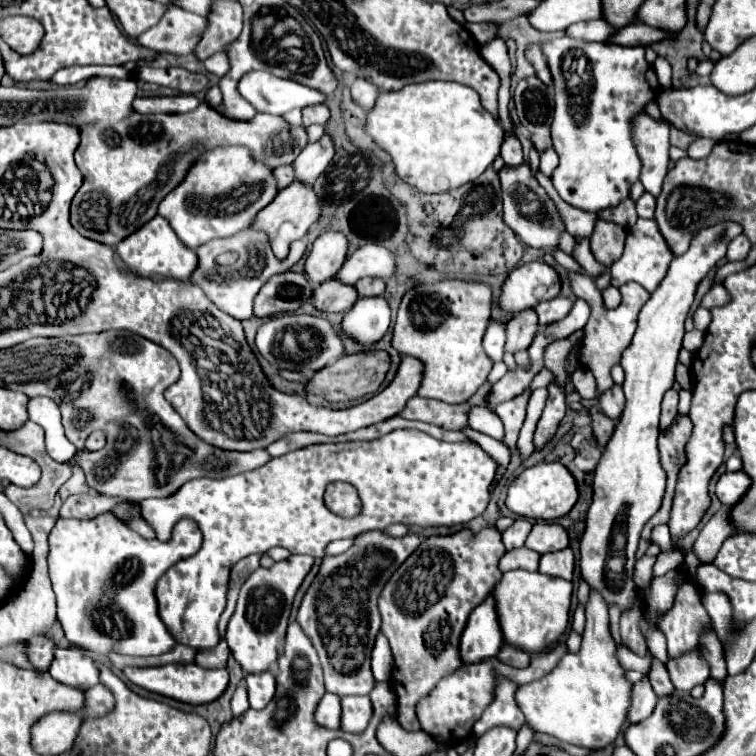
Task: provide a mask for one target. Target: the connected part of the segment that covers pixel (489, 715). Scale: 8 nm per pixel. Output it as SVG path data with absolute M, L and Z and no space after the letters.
M497 675L497 683L495 683L495 697L491 701L491 705L485 709L483 717L475 723L473 731L475 735L483 735L487 729L497 727L497 725L505 725L511 729L521 729L521 725L525 723L525 717L515 701L515 691L517 691L517 683L513 683L511 679L499 677Z

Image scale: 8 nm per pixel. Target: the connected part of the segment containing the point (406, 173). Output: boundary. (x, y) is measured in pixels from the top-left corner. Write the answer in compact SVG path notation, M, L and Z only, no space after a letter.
M425 81L405 85L399 91L381 91L367 115L367 133L393 157L399 179L423 193L445 193L477 179L495 161L505 139L501 123L481 107L477 91L447 81Z

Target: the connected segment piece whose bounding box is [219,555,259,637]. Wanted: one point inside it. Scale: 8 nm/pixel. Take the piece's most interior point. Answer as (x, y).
(244, 568)

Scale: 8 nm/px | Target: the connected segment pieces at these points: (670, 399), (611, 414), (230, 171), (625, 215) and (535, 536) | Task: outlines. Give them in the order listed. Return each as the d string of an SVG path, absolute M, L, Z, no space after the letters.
M673 389L673 391L669 391L669 395L665 395L663 397L663 411L661 411L661 433L663 431L667 431L671 425L673 425L673 421L675 421L675 417L677 417L677 401L679 401L679 395L677 395L677 391Z
M619 385L611 387L609 391L605 391L599 397L599 409L601 409L601 413L605 413L613 421L617 421L621 417L623 407L625 407L625 395L623 395L623 389Z
M215 147L189 167L189 175L159 203L159 215L169 219L177 237L191 249L211 239L231 237L253 225L257 213L267 207L275 195L277 179L265 163L255 161L247 147Z
M629 197L623 199L617 207L599 211L597 215L599 215L601 219L605 219L605 221L613 221L613 223L619 223L619 225L623 225L623 227L631 227L631 225L637 221L635 203L633 203Z
M535 523L527 541L525 541L525 547L537 551L537 553L551 553L551 551L561 551L569 545L569 535L567 531L557 525L557 523Z

